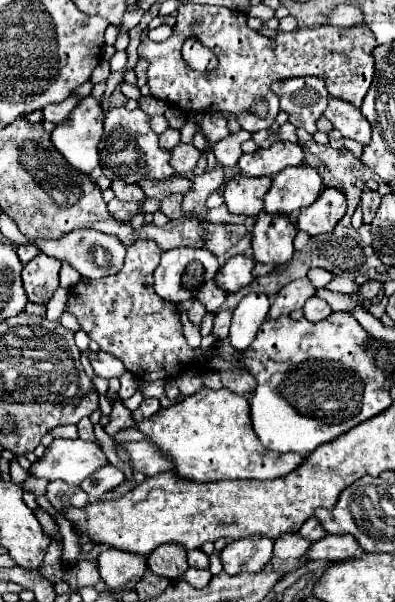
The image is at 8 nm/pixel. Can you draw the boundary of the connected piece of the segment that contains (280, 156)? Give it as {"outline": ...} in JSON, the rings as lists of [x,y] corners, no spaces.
{"outline":[[[276,142],[268,150],[258,148],[252,154],[242,154],[238,168],[246,176],[268,176],[274,178],[286,166],[300,166],[304,162],[304,152],[298,144]]]}

